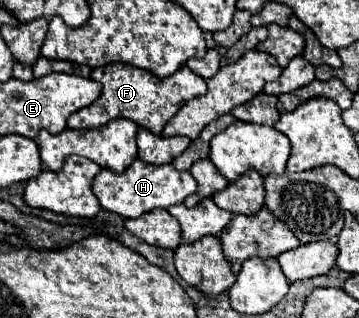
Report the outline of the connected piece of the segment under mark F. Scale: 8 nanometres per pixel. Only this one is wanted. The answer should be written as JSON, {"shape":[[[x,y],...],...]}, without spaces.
{"shape":[[[110,63],[110,65],[102,65],[94,69],[92,79],[102,83],[102,93],[98,101],[70,115],[68,119],[70,129],[94,129],[94,127],[106,125],[112,119],[126,117],[138,123],[140,127],[150,129],[154,135],[160,135],[164,125],[180,111],[180,107],[188,99],[206,93],[206,81],[194,75],[186,65],[180,67],[174,75],[160,79],[160,77],[154,77],[146,69],[136,69],[126,63]]]}

